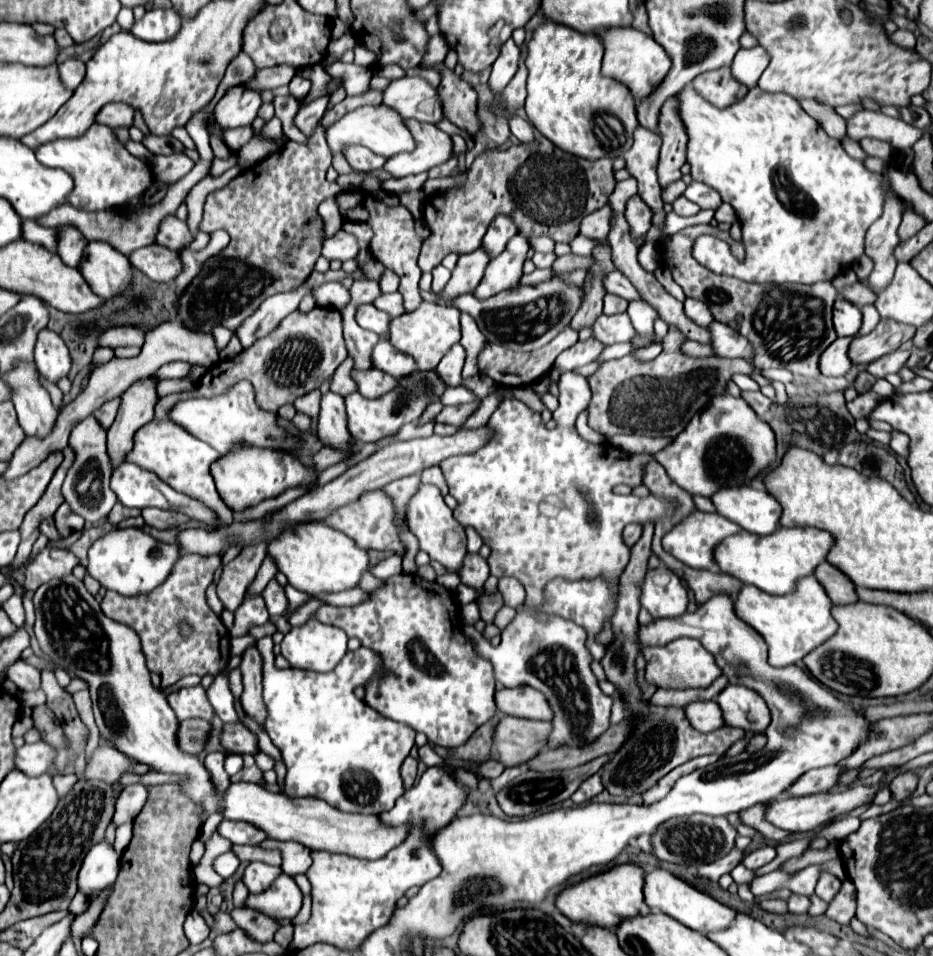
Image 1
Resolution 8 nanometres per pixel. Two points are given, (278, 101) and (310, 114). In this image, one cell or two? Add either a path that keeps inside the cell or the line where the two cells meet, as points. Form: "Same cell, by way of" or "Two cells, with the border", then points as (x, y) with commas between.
Two cells, with the border (301, 105), (301, 108), (298, 110), (298, 113), (295, 117), (295, 123), (296, 126), (305, 135)

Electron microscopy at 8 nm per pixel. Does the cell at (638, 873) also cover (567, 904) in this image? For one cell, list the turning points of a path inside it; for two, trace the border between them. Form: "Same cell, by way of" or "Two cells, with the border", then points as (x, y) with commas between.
Same cell, by way of (626, 884), (593, 899)

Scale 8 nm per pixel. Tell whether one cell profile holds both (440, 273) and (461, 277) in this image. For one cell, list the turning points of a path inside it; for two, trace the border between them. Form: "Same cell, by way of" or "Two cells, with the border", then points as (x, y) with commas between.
Two cells, with the border (438, 294), (442, 292), (442, 290), (444, 290), (446, 284), (448, 284), (448, 282), (450, 281), (450, 278), (452, 277), (452, 271)

